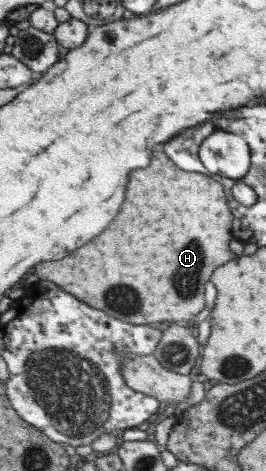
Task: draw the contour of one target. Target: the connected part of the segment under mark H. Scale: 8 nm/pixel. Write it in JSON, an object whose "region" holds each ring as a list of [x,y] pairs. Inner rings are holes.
{"region":[[[159,149],[151,155],[147,169],[135,169],[131,173],[127,201],[123,201],[115,225],[65,259],[36,265],[35,275],[42,282],[55,283],[89,306],[110,315],[115,313],[115,318],[123,317],[123,321],[135,325],[157,325],[162,321],[185,324],[203,309],[203,285],[209,281],[211,271],[231,260],[228,243],[232,238],[232,221],[223,187],[217,178],[177,169]]]}

